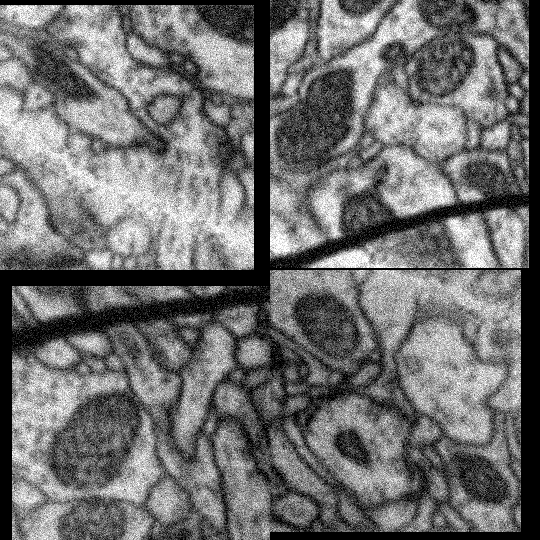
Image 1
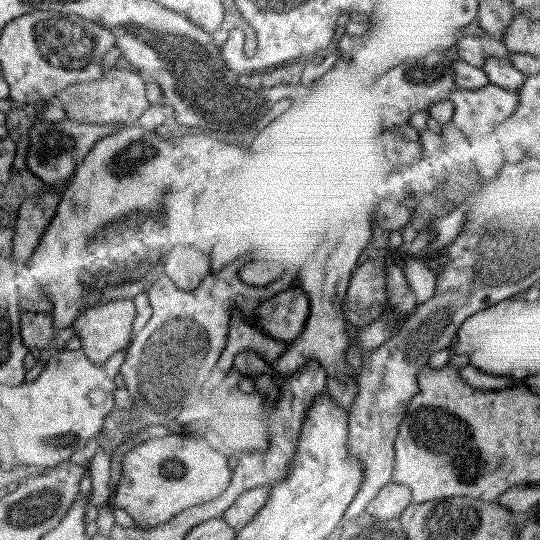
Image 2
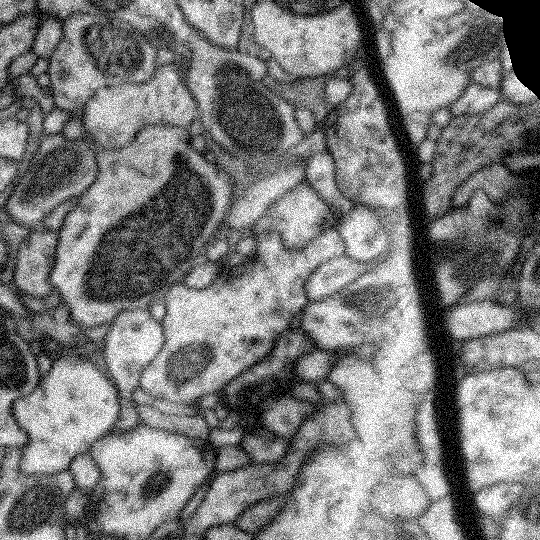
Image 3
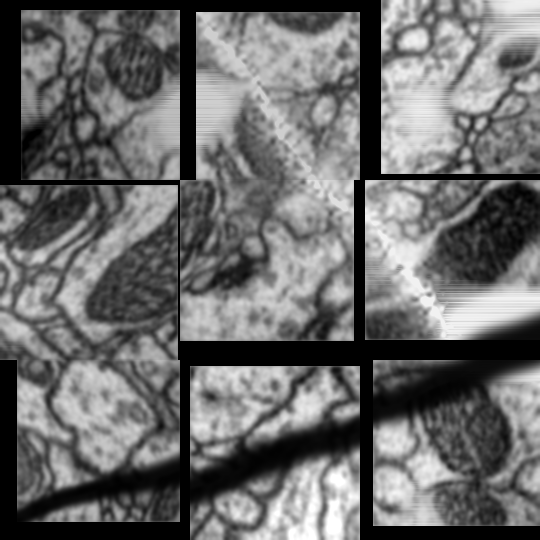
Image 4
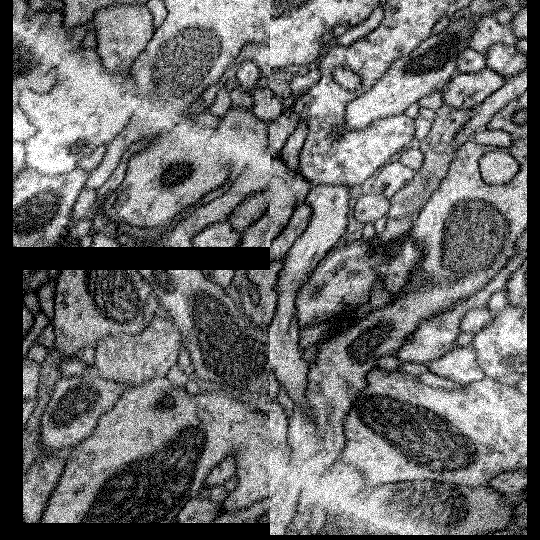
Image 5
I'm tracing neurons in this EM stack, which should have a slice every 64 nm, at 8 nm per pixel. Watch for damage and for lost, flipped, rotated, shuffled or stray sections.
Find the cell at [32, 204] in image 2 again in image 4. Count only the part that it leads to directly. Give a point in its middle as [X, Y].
[32, 306]

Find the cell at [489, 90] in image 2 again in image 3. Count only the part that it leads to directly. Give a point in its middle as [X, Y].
[476, 100]

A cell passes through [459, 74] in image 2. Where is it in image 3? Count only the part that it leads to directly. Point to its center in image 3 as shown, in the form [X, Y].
[490, 75]

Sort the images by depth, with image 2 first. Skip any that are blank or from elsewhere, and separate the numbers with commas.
2, 5, 1, 3, 4

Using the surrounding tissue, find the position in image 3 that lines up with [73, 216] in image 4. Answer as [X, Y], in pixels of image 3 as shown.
[57, 176]

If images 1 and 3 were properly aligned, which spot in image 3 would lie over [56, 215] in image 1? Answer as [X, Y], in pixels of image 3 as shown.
[433, 199]

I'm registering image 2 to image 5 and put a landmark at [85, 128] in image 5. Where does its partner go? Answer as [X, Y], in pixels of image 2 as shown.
[72, 423]

